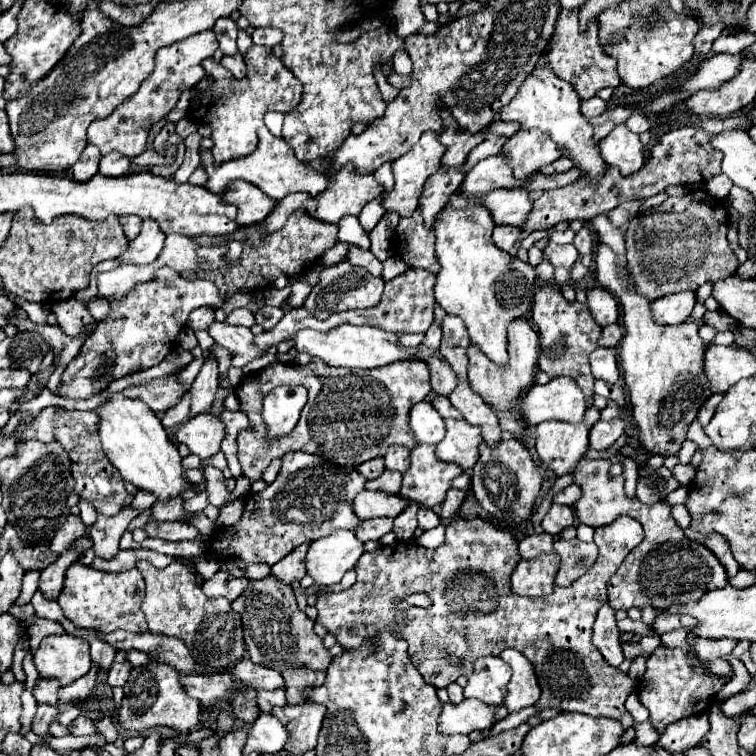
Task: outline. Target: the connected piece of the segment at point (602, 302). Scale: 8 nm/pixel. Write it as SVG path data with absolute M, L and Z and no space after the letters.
M593 288L593 290L587 292L587 306L589 306L589 310L591 310L593 320L595 320L601 328L617 322L617 318L619 318L617 300L613 298L611 292L607 292L607 290L603 290L603 288Z

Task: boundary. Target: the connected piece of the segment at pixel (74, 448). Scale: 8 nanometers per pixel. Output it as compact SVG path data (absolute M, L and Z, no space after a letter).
M49 406L39 412L33 424L23 432L23 438L37 438L41 442L59 440L63 448L69 452L73 460L73 478L75 478L75 492L89 500L95 510L103 516L115 516L125 508L125 498L129 492L125 490L125 480L121 478L119 470L109 462L101 448L99 440L99 414L95 410L67 410L59 406Z

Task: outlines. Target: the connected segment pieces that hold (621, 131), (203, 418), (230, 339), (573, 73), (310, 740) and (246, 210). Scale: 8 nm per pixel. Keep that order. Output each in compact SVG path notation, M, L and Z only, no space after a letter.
M617 124L607 134L607 138L599 142L599 148L601 148L601 158L609 166L617 166L623 176L633 174L645 164L639 134L631 132L625 124Z
M197 414L189 418L185 424L181 424L181 428L177 430L177 442L187 444L187 448L203 460L219 452L223 436L223 422L209 414Z
M213 322L209 328L209 334L215 338L217 344L221 344L223 348L227 348L233 354L234 367L243 368L245 364L263 358L267 354L267 350L259 348L255 344L255 336L249 328L245 326L231 326L231 324L223 324L223 322Z
M579 8L577 10L561 10L557 18L557 26L553 32L553 38L549 42L549 64L553 66L553 72L575 86L579 96L591 98L601 88L617 88L621 84L621 78L615 70L613 58L601 52L598 41L598 25L589 22L589 28L585 32L579 30Z
M305 702L295 706L279 706L273 708L275 714L289 730L287 750L293 754L305 754L317 746L317 736L321 730L321 722L325 718L325 704Z
M245 180L233 182L233 186L229 186L229 190L223 196L229 204L237 204L239 208L237 222L241 222L241 226L251 226L261 222L267 214L273 212L277 204L273 202L273 198L265 198L261 190L257 190L257 186Z

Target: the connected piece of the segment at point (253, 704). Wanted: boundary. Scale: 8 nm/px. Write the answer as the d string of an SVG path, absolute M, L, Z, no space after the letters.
M249 688L241 690L241 694L237 694L237 698L231 698L231 706L233 706L233 714L245 722L253 722L261 712L257 706L255 690L249 690Z

